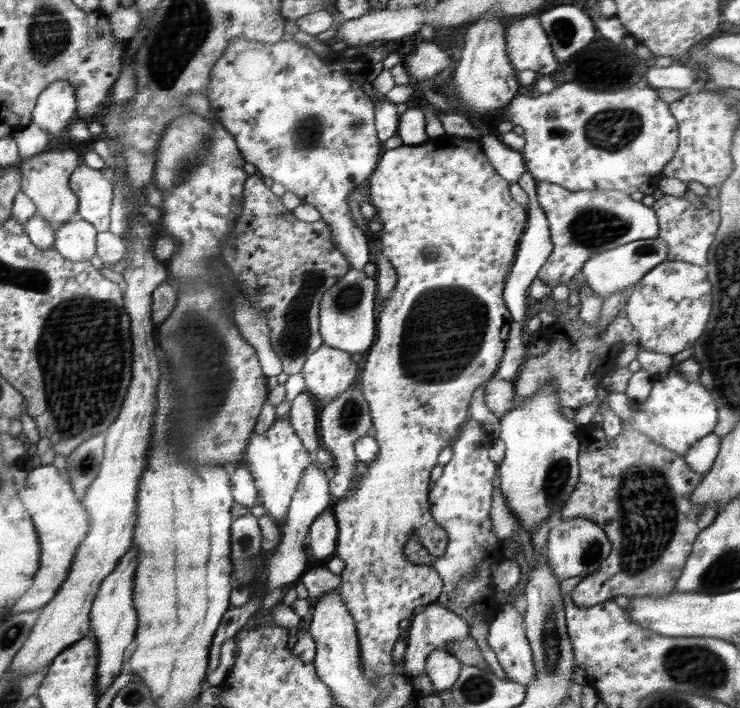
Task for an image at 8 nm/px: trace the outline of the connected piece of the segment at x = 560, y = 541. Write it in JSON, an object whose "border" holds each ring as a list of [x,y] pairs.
{"border":[[[572,517],[572,519],[562,520],[562,522],[550,529],[547,543],[547,557],[559,582],[580,576],[595,573],[606,561],[610,554],[610,542],[606,538],[606,531],[595,522],[586,517]]]}

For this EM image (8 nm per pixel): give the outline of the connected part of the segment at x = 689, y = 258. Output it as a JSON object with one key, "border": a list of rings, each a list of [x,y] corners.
{"border":[[[686,191],[680,198],[665,194],[652,204],[652,208],[659,217],[659,237],[668,244],[671,254],[668,261],[684,261],[705,267],[707,252],[714,240],[714,233],[722,222],[722,213],[719,210],[719,199],[708,195],[697,195]]]}

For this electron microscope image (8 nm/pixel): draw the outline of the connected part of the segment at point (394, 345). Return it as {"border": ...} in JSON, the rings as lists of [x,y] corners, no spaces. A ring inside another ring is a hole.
{"border":[[[444,134],[438,138],[428,138],[428,141],[420,145],[402,145],[392,150],[384,151],[383,158],[376,165],[376,170],[368,178],[365,191],[376,211],[376,220],[383,224],[382,253],[390,264],[394,266],[397,272],[397,288],[387,301],[382,305],[379,319],[379,337],[376,338],[376,344],[371,346],[371,350],[364,356],[364,364],[361,369],[361,379],[358,385],[364,386],[364,394],[368,394],[368,402],[372,402],[371,418],[376,418],[376,429],[374,431],[376,442],[380,451],[372,463],[368,463],[366,473],[360,475],[360,481],[356,481],[356,489],[347,497],[340,499],[334,507],[331,507],[338,524],[338,536],[335,546],[334,557],[344,562],[342,566],[344,571],[340,573],[341,585],[339,586],[340,595],[347,603],[348,610],[354,616],[355,625],[358,627],[359,642],[362,644],[363,668],[366,670],[366,676],[380,677],[384,673],[394,672],[392,670],[392,646],[400,638],[401,629],[398,628],[400,620],[414,616],[416,606],[426,606],[440,596],[442,588],[442,578],[432,566],[426,564],[411,564],[404,556],[404,545],[410,535],[416,535],[420,539],[422,546],[428,550],[430,556],[438,558],[447,550],[450,542],[450,536],[447,531],[430,516],[430,504],[428,504],[428,488],[430,488],[430,473],[436,466],[438,455],[442,449],[450,446],[456,440],[460,433],[462,424],[468,418],[468,406],[472,400],[472,393],[484,381],[491,380],[494,374],[499,370],[500,363],[504,354],[504,338],[508,338],[508,332],[511,332],[510,324],[512,318],[508,309],[504,305],[503,291],[504,280],[508,276],[508,270],[514,262],[518,240],[526,228],[526,208],[513,200],[510,194],[510,184],[507,179],[502,178],[492,166],[491,160],[483,150],[483,146],[475,139],[462,138],[458,135]],[[406,376],[414,382],[412,388],[406,384]]]}

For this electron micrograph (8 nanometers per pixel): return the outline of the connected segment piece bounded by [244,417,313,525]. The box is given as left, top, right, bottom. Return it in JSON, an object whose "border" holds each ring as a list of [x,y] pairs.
{"border":[[[280,417],[263,434],[252,435],[244,457],[244,467],[250,470],[254,486],[258,490],[259,504],[265,508],[265,514],[280,525],[290,512],[291,500],[299,488],[300,481],[308,465],[312,464],[312,453],[304,446],[302,439],[291,426],[289,418]]]}

